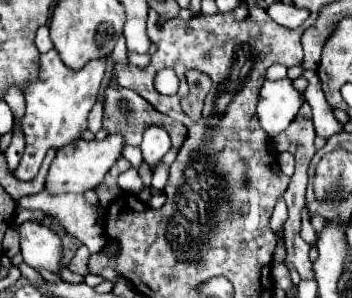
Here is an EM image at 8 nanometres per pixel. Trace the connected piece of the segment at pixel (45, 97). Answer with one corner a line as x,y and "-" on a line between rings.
52,49
40,55
38,79
26,85
26,111
20,119
20,129
26,139
22,161
16,169
16,179
32,181
38,175
38,169
50,149
60,149
72,141
82,139
82,133
88,129
88,113
96,103
98,89
106,71
106,59
90,61
84,69
68,69
58,53

